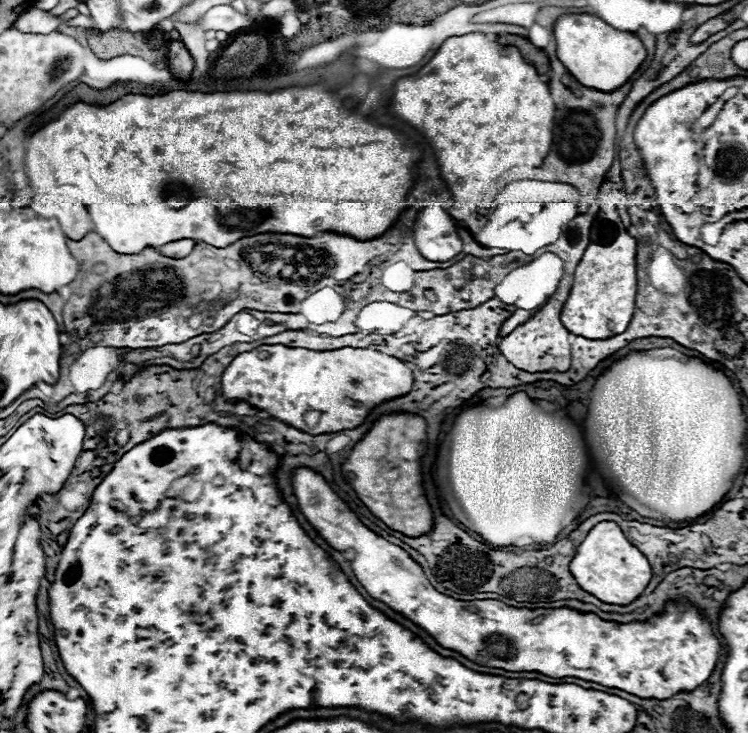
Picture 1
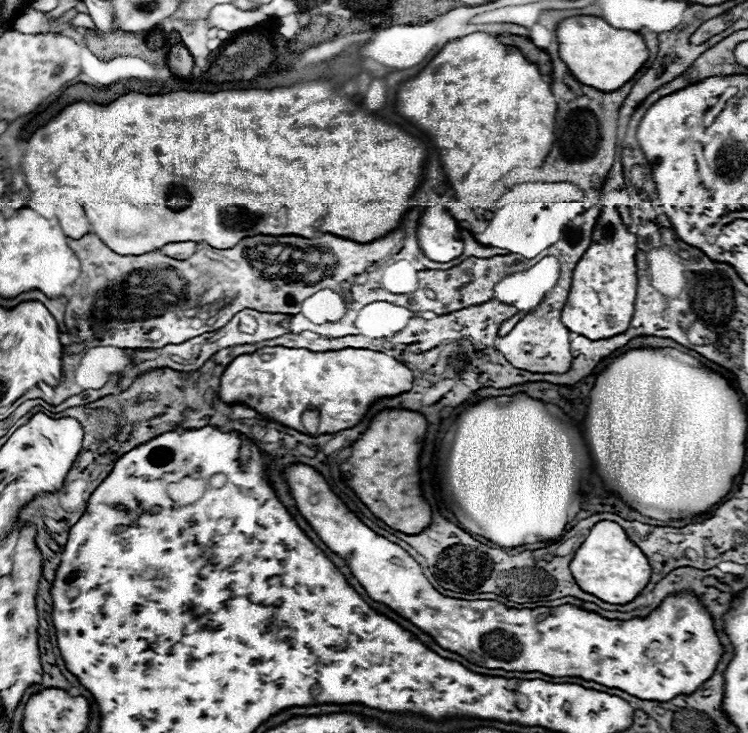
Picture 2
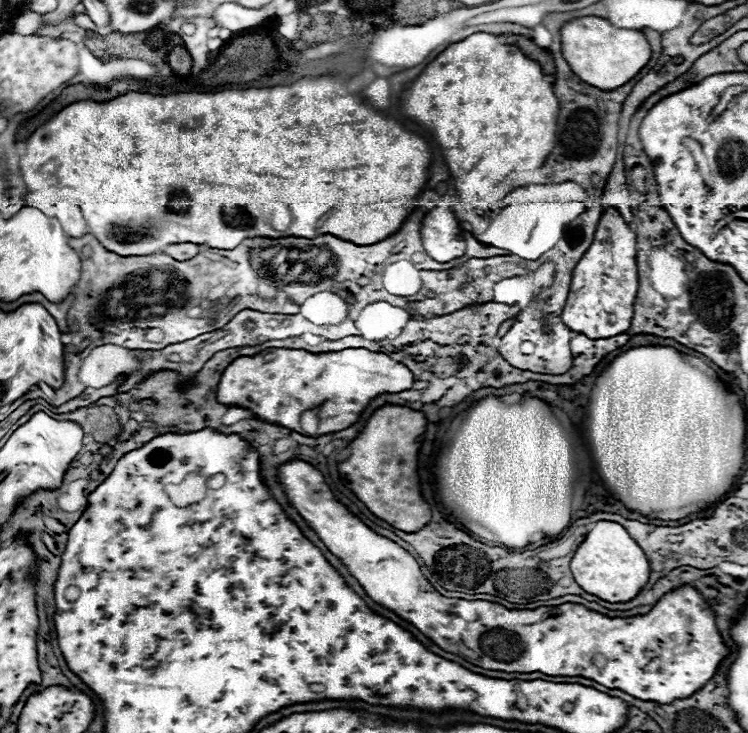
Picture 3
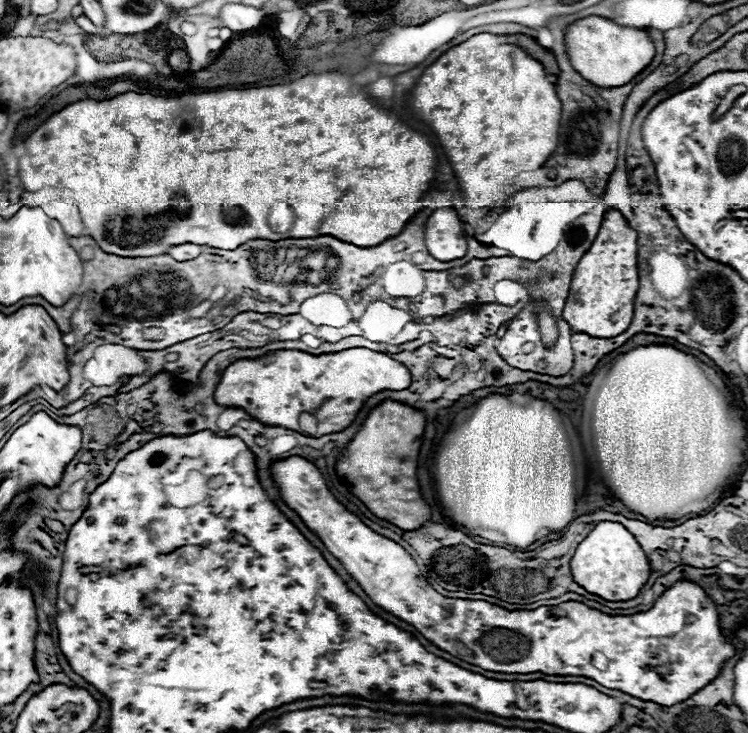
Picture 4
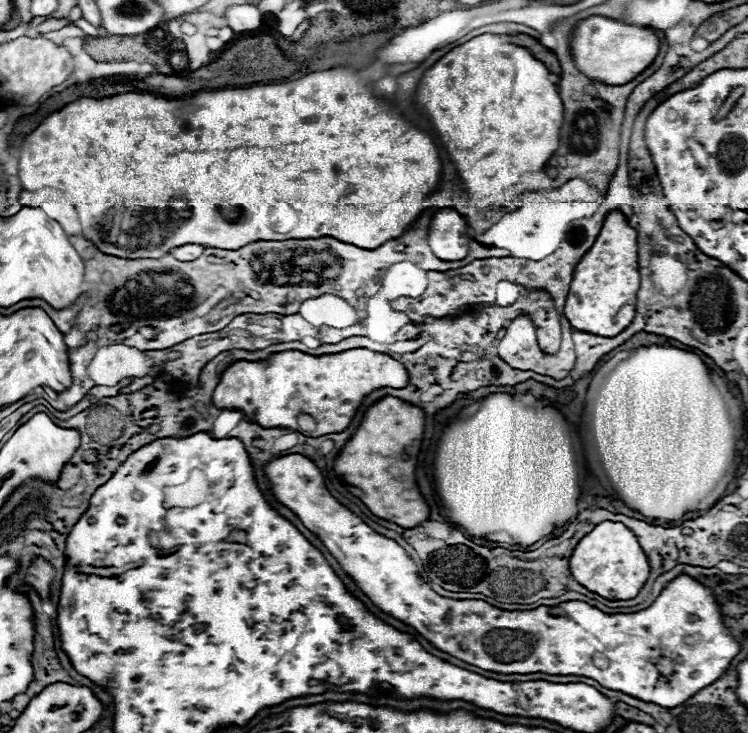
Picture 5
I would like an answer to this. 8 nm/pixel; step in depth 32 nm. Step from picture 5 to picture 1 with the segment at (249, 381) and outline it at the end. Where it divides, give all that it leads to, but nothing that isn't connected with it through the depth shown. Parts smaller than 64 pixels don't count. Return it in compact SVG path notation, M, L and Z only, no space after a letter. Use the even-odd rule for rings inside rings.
M276 344L236 356L222 374L222 396L232 402L248 402L252 408L316 436L360 426L376 404L408 394L412 380L412 370L404 362L378 350L348 346L314 352ZM308 410L320 412L320 422L314 430L310 430L302 418Z

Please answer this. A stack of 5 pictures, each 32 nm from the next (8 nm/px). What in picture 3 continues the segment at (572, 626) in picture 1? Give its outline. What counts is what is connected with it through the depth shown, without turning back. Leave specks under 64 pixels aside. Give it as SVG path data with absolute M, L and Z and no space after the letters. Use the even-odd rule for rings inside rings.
M288 460L278 466L278 480L284 486L288 502L306 524L320 536L328 550L338 556L348 572L360 582L364 592L380 606L392 610L402 620L414 624L424 636L428 636L442 650L464 658L466 662L500 672L542 672L548 676L584 676L596 680L606 688L622 690L634 698L650 700L658 704L672 704L674 700L688 698L700 690L716 672L720 662L730 654L730 648L722 642L722 636L716 628L716 614L704 596L692 586L678 586L672 592L666 592L648 614L632 618L608 618L596 610L588 610L582 604L560 604L560 606L542 606L536 610L508 610L500 604L486 600L452 600L438 594L432 584L422 576L418 562L396 542L370 530L360 518L356 518L344 504L336 500L320 470L304 460ZM604 654L606 666L596 668L594 656Z

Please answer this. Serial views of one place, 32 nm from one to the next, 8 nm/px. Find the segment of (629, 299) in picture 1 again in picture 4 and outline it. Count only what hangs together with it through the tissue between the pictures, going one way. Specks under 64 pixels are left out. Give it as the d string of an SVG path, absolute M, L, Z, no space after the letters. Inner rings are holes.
M608 210L604 214L600 232L592 248L580 258L570 294L562 312L562 318L570 324L574 332L584 332L590 336L618 336L624 332L634 318L634 302L638 292L638 234L626 222L618 210Z

